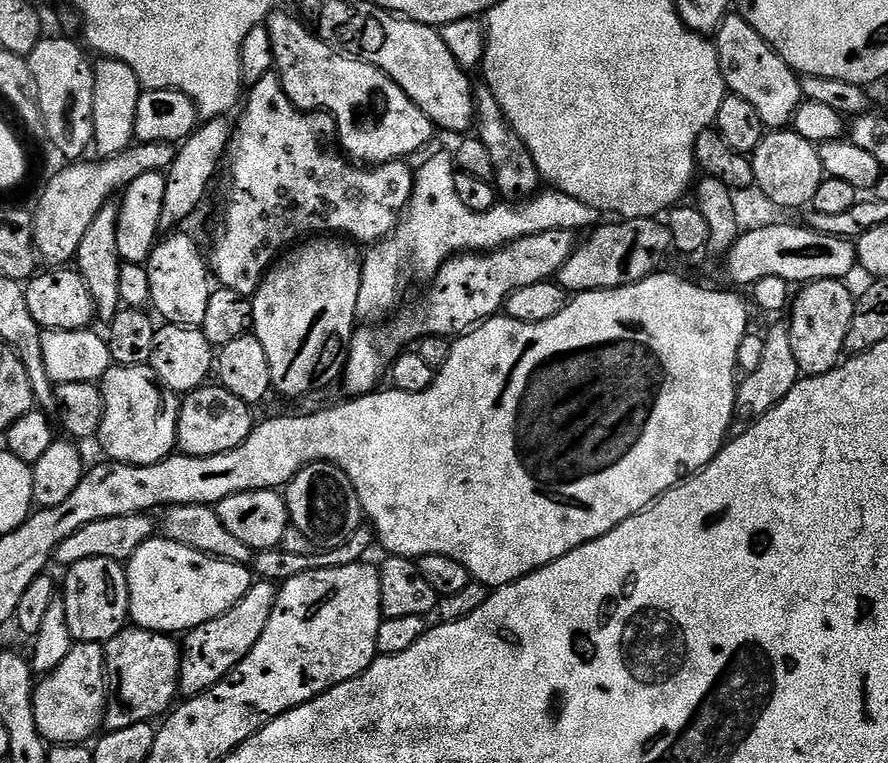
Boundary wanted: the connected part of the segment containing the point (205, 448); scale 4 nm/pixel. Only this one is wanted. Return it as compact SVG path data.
M219 386L196 388L179 401L178 407L176 442L186 456L213 456L234 450L254 427L253 409L242 398L234 398L230 390Z

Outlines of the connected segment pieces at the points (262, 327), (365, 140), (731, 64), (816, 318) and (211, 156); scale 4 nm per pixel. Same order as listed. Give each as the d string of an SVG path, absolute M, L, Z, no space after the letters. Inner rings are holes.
M344 238L309 239L285 251L278 263L269 268L260 281L256 295L251 297L250 324L258 342L262 342L266 350L266 358L270 358L270 378L277 393L280 391L282 395L296 400L315 388L324 388L341 379L348 345L352 342L354 329L358 324L356 311L362 256L356 251L357 245Z
M287 10L273 11L266 21L266 27L274 48L274 72L280 77L284 94L290 98L292 105L305 114L316 114L321 108L336 116L336 132L340 135L345 157L375 166L409 158L408 156L414 155L419 148L424 148L431 142L434 125L430 118L426 118L426 114L422 114L422 110L418 110L418 106L410 102L408 95L382 69L370 66L364 60L357 60L355 56L341 54L319 40L302 21Z
M729 14L725 18L722 26L714 33L714 43L725 89L731 95L746 98L746 102L750 102L750 106L754 106L754 110L758 110L758 118L762 118L765 129L787 129L805 101L800 85L801 77L798 73L768 45L766 38L762 38L762 34L758 34L758 30L754 30L754 26L750 26L750 22L743 20L739 14Z
M814 280L795 293L790 304L792 317L786 320L790 346L794 346L794 362L798 362L805 377L821 376L837 367L845 355L846 330L854 318L857 297L847 288L844 280Z
M215 116L197 123L196 129L177 147L174 162L166 173L166 199L162 201L161 233L175 233L183 220L190 219L199 210L200 203L212 184L212 178L219 168L221 171L225 163L233 131L234 124L228 116Z

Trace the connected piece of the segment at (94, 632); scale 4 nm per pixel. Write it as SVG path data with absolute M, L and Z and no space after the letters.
M86 558L86 562L78 562L71 565L67 569L68 577L65 578L64 584L62 580L62 595L64 605L66 606L66 626L70 626L70 634L73 641L81 644L99 644L103 645L110 638L114 638L114 634L118 634L129 623L130 617L128 614L128 573L125 565L119 560L111 560L110 558Z

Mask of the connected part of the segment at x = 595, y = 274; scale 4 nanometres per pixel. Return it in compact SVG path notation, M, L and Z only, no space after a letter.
M643 216L633 220L621 219L616 223L620 224L593 227L585 235L589 236L579 241L570 258L566 258L566 266L562 266L558 273L558 283L565 292L601 292L607 288L637 284L657 271L658 266L663 265L660 263L664 255L673 251L668 225L659 219Z

